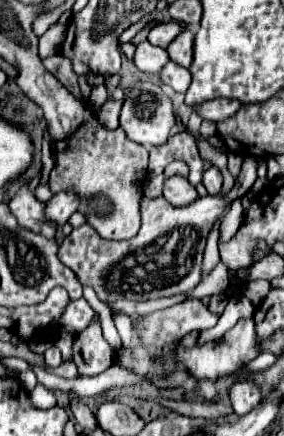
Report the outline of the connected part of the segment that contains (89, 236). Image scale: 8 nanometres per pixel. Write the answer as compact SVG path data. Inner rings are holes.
M258 156L244 158L238 180L230 192L196 198L188 206L170 206L164 196L142 196L142 226L132 240L104 240L94 228L90 228L90 224L74 228L72 234L60 244L58 258L76 272L84 286L92 286L102 302L114 302L120 298L152 300L190 292L202 280L202 258L208 234L222 218L224 208L250 192L256 182L258 160Z

